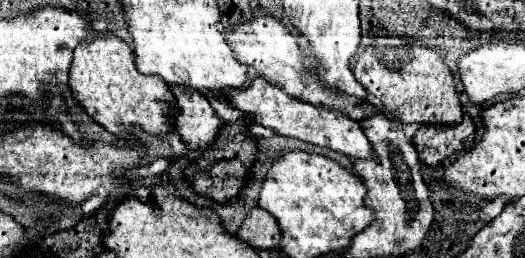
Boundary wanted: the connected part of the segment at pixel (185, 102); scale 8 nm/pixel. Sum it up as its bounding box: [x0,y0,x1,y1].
[172,86,222,148]

